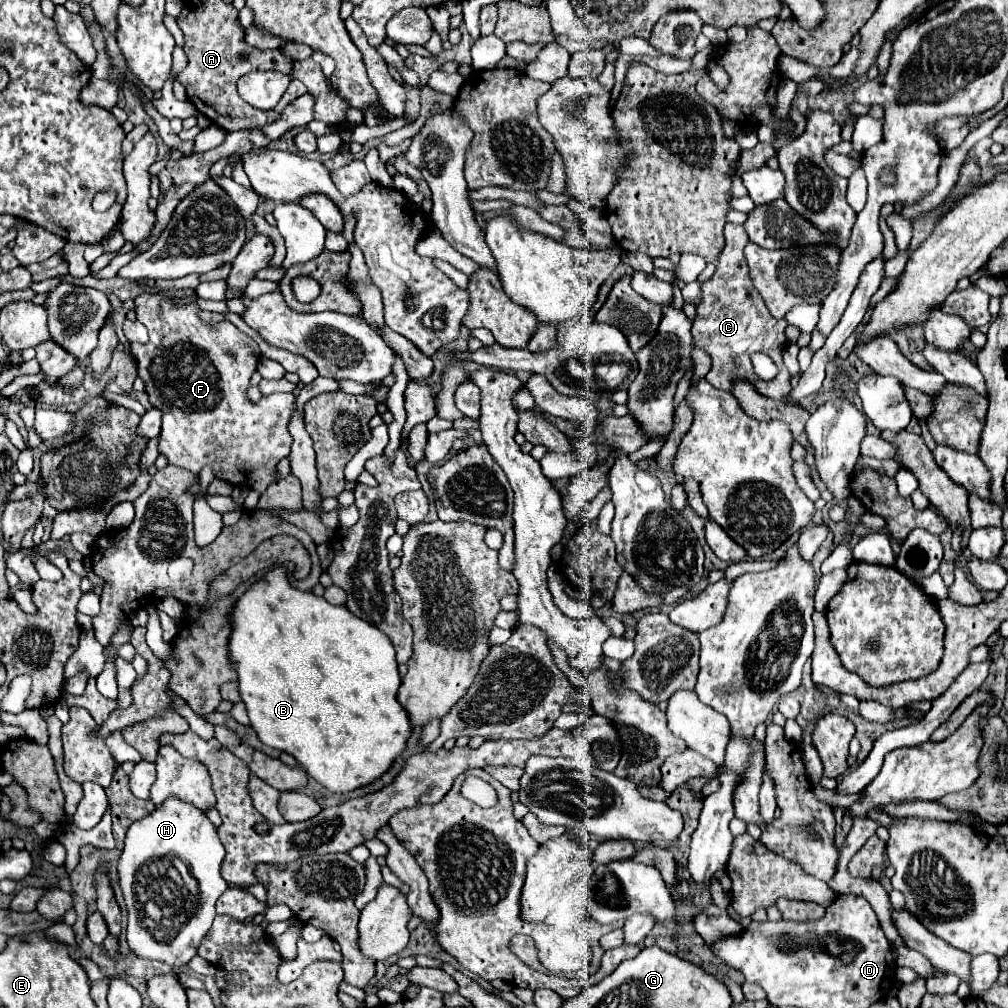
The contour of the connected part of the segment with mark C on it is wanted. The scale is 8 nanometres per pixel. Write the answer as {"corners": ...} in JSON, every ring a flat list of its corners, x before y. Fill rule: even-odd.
{"corners":[[726,223,724,227,724,239,726,245,720,253,720,263,716,267,716,273,702,283,702,297,700,303,696,305,696,319,692,325,692,337,694,337,694,347,704,349,710,359,712,367,706,379,718,387,718,389,732,389,732,379,746,377,752,385,756,385,762,395,768,395,772,399,786,399,790,395,790,373,782,365,782,351,788,345,788,339,784,335,786,321,774,321,770,311,766,309,760,293,756,291,750,269,744,257,744,247,748,245,748,237,742,225],[752,353,764,353,768,355,780,373,764,381,754,373,752,367]]}

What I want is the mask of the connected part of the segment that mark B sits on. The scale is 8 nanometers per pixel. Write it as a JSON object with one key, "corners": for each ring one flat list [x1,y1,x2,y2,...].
{"corners":[[276,567,266,573,266,577,258,579,254,585,248,587,248,591,234,603,234,609,228,615,230,619,230,637,228,637,228,659,232,661,232,667,236,669,238,675,238,693,242,703,246,705,250,723,254,731,260,735,258,739,274,749,286,751,296,757,296,761,308,771,312,779,316,779,320,785,334,793,346,793,356,787,362,787,376,777,380,777,388,767,392,765,394,757,400,755,406,747,406,741,410,737,410,723,406,711,398,705,396,701,396,691,400,687,400,675,398,675,398,663,396,663,396,649,394,645,386,639,386,635,378,629,374,629,370,623,354,617,344,605,330,605,324,597,316,597,314,593,300,591,290,585,288,581,288,569,286,567]]}

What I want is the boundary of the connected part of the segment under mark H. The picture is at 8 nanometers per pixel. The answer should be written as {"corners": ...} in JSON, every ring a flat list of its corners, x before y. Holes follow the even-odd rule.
{"corners":[[174,795,148,817,130,825,118,875,128,905,128,945,132,955,184,965,198,953,198,945,216,917,214,905,228,889,220,875,224,853,218,831,206,813],[140,909,146,909,142,919]]}

